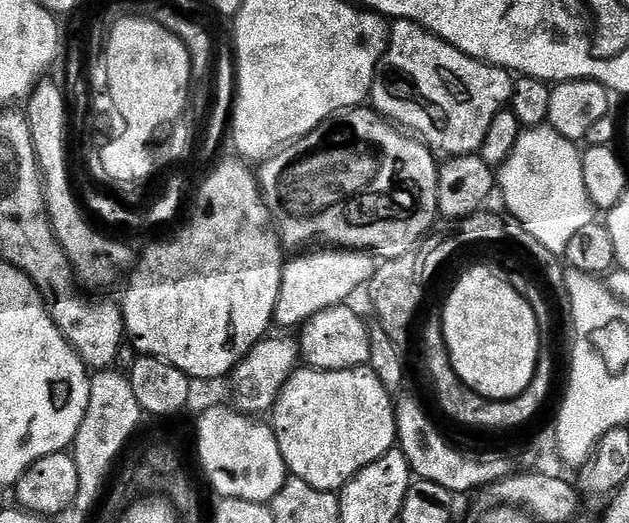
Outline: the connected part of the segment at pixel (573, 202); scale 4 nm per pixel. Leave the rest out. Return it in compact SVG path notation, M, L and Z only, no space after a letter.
M552 128L525 130L518 138L516 147L512 147L512 155L508 155L508 159L501 165L496 181L503 189L505 212L518 219L528 232L556 254L565 254L572 227L587 225L596 220L594 204L588 199L588 191L584 187L584 171L579 146L567 137L562 137Z

